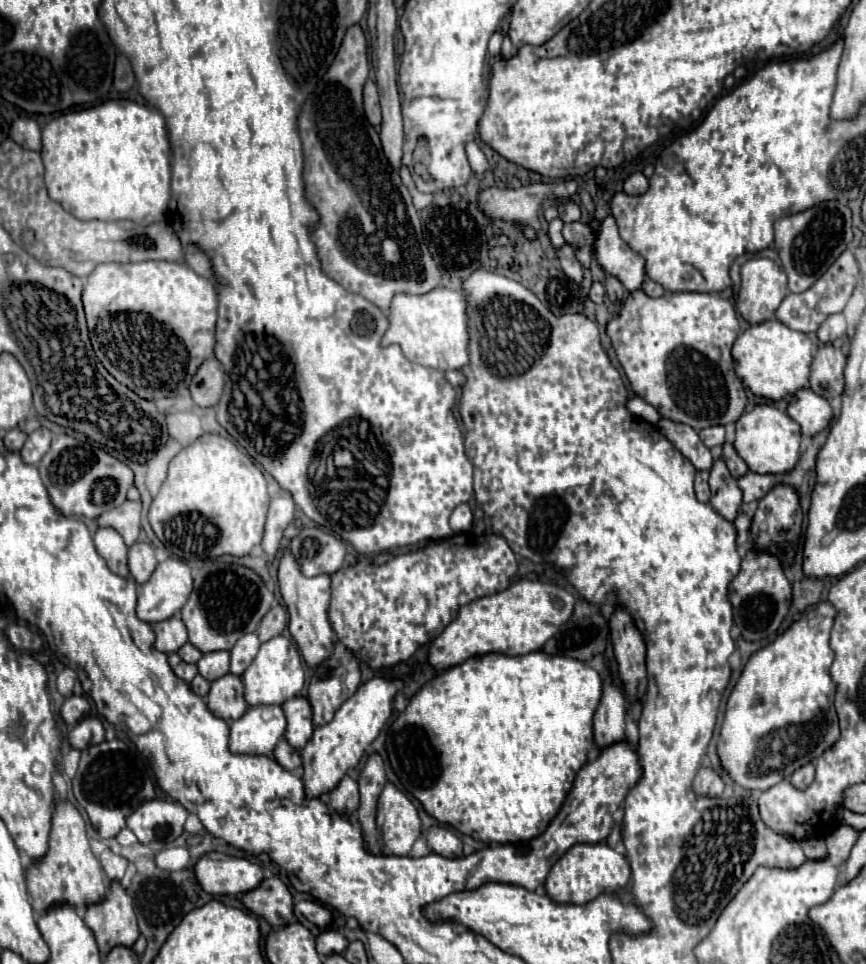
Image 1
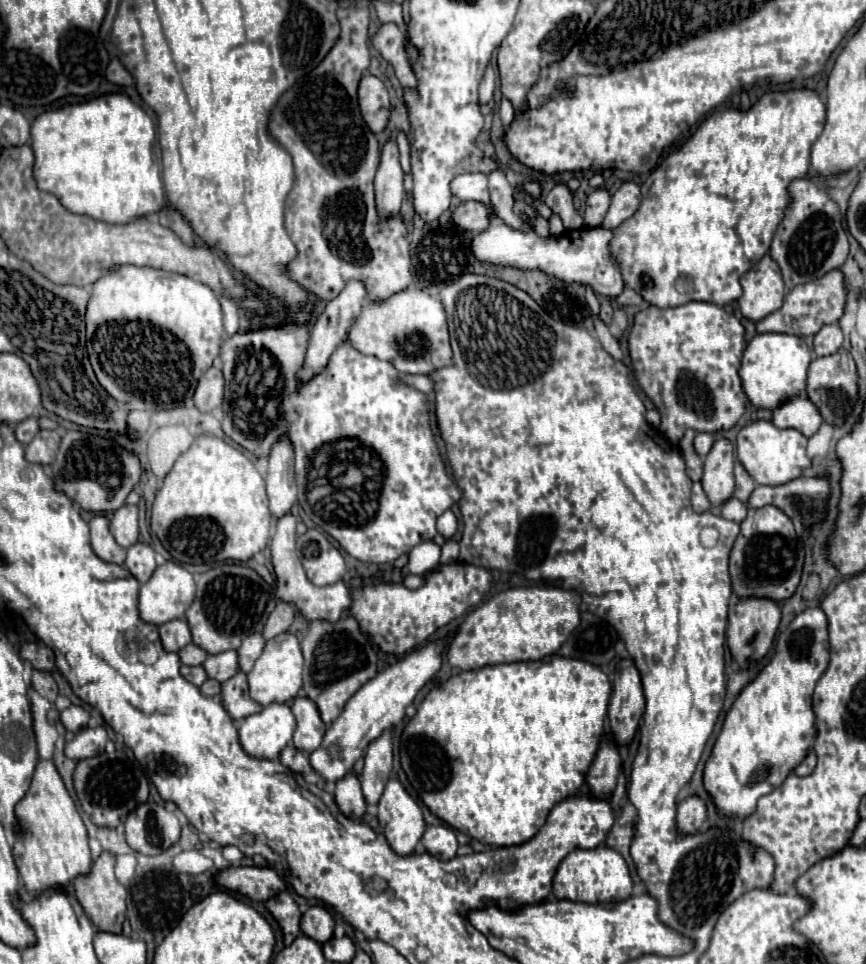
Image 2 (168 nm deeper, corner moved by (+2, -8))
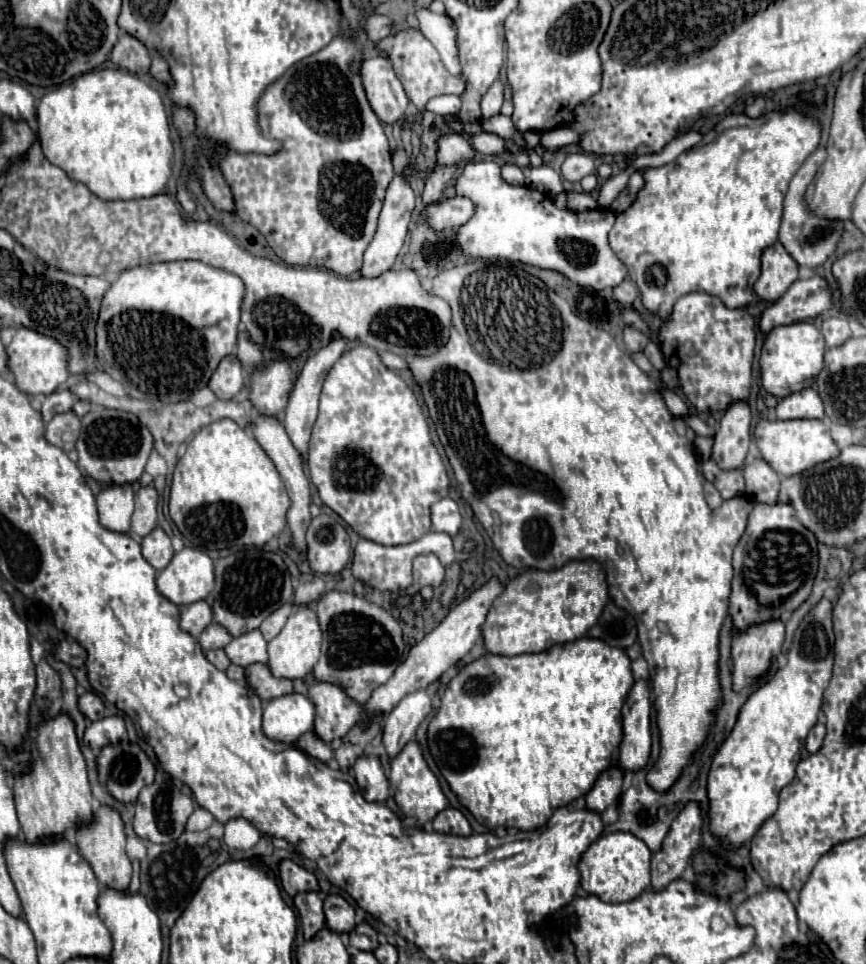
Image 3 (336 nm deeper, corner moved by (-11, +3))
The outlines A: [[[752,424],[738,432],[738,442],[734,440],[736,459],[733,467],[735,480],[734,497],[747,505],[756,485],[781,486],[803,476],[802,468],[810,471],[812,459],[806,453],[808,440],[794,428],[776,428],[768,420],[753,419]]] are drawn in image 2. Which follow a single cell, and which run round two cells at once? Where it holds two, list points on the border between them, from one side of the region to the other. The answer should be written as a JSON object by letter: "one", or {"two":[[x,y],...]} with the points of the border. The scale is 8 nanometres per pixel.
{"A":{"two":[[736,459],[745,471],[756,484]]}}

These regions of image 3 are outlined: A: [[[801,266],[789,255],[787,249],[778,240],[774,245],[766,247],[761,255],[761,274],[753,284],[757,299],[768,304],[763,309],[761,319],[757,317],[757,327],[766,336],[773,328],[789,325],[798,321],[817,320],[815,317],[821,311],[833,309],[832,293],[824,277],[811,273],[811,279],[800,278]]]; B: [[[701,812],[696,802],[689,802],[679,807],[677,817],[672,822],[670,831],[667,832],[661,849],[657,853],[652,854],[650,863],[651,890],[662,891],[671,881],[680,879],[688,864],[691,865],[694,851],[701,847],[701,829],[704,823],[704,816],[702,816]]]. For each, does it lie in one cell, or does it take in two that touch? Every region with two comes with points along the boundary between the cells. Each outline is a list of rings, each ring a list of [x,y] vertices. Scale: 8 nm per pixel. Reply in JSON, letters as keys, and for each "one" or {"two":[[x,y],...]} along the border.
{"A":{"two":[[800,278],[795,280],[778,299],[768,305]]},"B":"one"}

